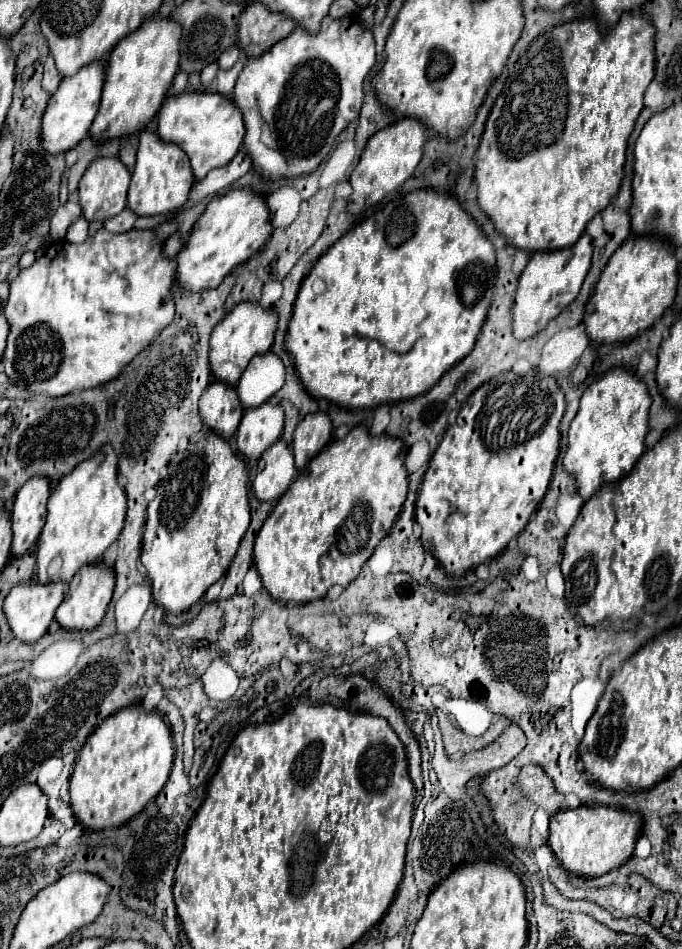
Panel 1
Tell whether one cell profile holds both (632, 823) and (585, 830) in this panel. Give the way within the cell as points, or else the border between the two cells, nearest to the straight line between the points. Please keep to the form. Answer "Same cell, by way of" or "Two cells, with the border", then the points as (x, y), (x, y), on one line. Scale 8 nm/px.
Same cell, by way of (623, 821), (603, 830), (585, 825)

